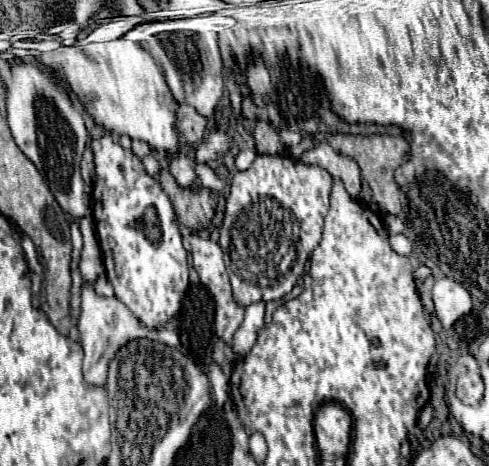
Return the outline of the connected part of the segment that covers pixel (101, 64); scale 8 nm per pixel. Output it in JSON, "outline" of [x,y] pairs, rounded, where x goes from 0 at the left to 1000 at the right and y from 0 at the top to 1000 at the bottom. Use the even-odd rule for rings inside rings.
{"outline":[[[239,82],[211,94],[121,99],[108,112],[67,112],[72,129],[92,146],[129,155],[129,172],[162,206],[198,270],[235,292],[260,288],[268,300],[292,300],[325,326],[362,330],[370,309],[358,288],[354,240],[362,219],[317,129],[276,90]],[[178,210],[178,219],[174,219]]]}

